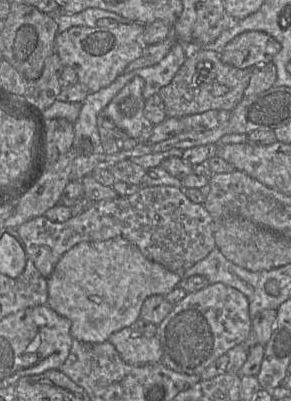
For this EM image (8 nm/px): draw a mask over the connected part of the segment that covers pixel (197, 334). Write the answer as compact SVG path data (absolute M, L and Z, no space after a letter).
M224 283L209 284L188 293L157 325L156 337L163 349L161 363L180 373L200 375L229 349L243 343L251 329L247 297Z

